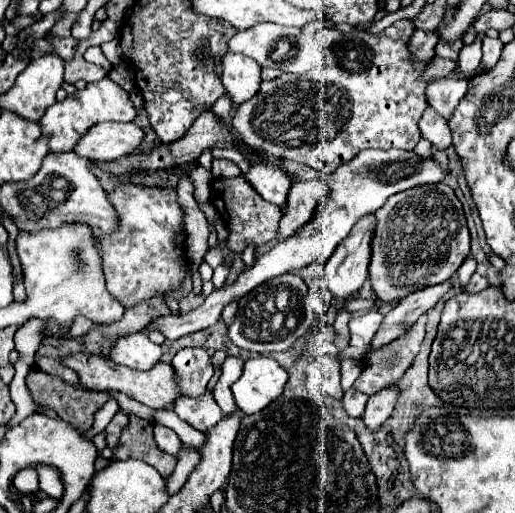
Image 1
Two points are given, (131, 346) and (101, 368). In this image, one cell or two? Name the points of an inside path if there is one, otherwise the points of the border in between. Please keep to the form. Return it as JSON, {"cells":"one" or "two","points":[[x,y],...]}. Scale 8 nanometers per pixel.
{"cells":"two","points":[[110,358],[117,365],[122,365],[125,367],[130,367],[131,369],[138,370],[151,369],[153,365],[156,365],[160,362]]}

